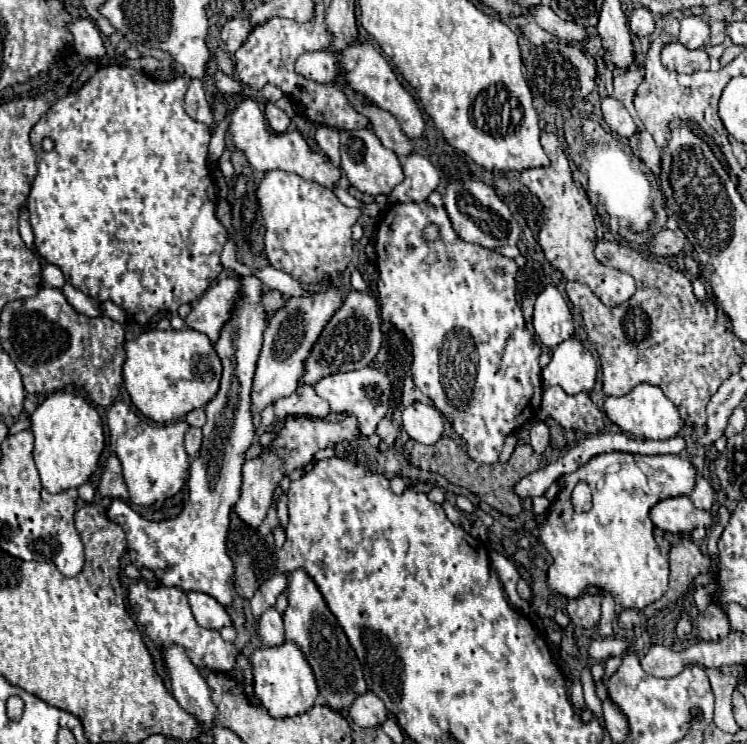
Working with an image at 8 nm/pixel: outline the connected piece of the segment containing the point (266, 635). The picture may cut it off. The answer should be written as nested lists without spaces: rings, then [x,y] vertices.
[[[270,608],[262,614],[260,622],[258,622],[258,634],[262,638],[262,642],[266,646],[280,646],[284,644],[284,624],[282,624],[282,616]]]

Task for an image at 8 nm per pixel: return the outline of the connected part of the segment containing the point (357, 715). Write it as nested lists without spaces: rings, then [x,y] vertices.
[[[366,692],[364,696],[358,696],[354,700],[350,708],[350,718],[360,728],[376,728],[384,724],[384,720],[388,718],[388,710],[374,692]]]

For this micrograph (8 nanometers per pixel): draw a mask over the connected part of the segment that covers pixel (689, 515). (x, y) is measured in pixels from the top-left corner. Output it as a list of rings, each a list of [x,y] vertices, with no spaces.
[[[674,496],[660,500],[652,506],[650,520],[664,532],[692,532],[696,526],[710,526],[712,516],[706,510],[698,510],[688,496]]]

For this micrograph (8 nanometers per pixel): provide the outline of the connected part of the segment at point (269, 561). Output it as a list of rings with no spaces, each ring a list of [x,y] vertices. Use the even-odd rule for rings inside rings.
[[[232,512],[226,552],[236,572],[236,594],[250,600],[256,588],[274,574],[274,550],[256,528],[250,528]]]

